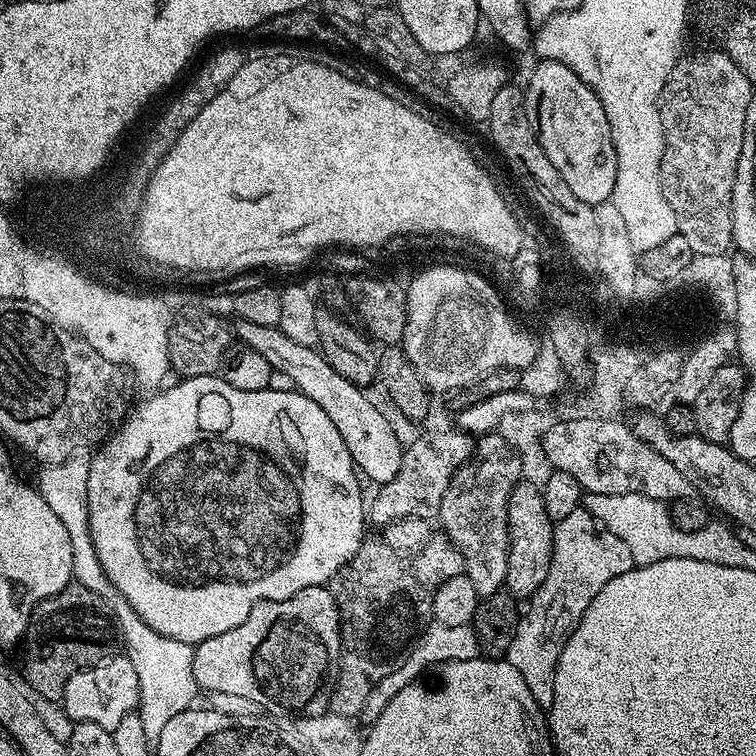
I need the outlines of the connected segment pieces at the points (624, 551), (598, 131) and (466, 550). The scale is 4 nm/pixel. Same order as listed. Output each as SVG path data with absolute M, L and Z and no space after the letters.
M583 506L575 508L567 518L555 521L546 582L542 582L527 601L528 609L523 609L516 623L514 642L510 642L506 657L514 670L522 674L526 686L530 686L530 694L534 694L534 702L538 702L540 708L547 710L554 702L554 670L569 632L575 628L582 614L586 614L598 590L602 590L610 578L626 574L633 566L630 546L626 546L618 534L610 534L610 530L602 527Z
M540 60L537 68L528 76L528 84L524 88L524 101L528 117L531 118L533 126L536 128L536 137L546 150L546 158L554 162L558 174L562 174L566 186L570 186L571 192L577 198L582 198L582 202L593 206L612 199L614 182L618 174L618 162L614 154L612 145L612 135L610 134L610 122L606 122L606 110L602 110L602 102L570 66L562 62L553 60Z
M485 434L475 441L474 458L469 460L456 471L450 486L446 486L446 494L440 499L438 521L442 527L443 535L462 554L464 559L463 575L470 578L471 585L477 594L483 598L501 591L506 578L508 565L508 503L514 486L519 484L523 470L520 455L515 445L504 435Z

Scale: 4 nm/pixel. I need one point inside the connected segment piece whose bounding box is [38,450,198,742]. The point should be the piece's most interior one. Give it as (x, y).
(167, 685)

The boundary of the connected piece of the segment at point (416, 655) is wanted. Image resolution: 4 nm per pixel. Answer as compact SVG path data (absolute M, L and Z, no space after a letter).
M435 622L429 623L428 627L420 633L416 643L408 649L406 655L396 665L395 670L386 674L386 678L382 678L382 682L378 682L378 686L374 686L374 690L370 690L370 698L366 698L366 706L362 706L359 719L365 720L365 725L370 726L380 717L382 710L386 710L390 698L394 698L394 694L398 694L398 690L402 690L402 686L414 682L425 672L435 668L436 665L446 662L475 660L480 655L480 643L471 624L466 626L442 626Z

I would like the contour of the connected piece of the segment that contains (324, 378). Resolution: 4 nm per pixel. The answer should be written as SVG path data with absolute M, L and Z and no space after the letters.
M236 320L235 338L241 345L247 345L258 354L262 354L274 371L290 374L295 391L308 396L310 402L318 402L330 422L338 426L338 434L342 434L342 442L350 450L352 461L356 463L359 475L365 481L373 480L376 486L390 482L394 474L398 474L398 466L402 464L405 445L400 444L400 436L396 428L384 417L384 412L367 396L365 389L359 384L350 382L350 378L342 378L334 366L316 348L301 346L286 338L278 326L257 326L254 322Z

